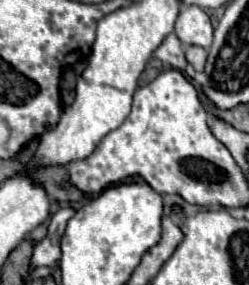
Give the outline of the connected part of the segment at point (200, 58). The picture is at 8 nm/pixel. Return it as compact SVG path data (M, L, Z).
M188 47L186 49L186 59L188 59L188 63L190 65L194 65L194 69L200 73L200 71L204 71L204 67L206 67L206 49L202 49L202 47Z

